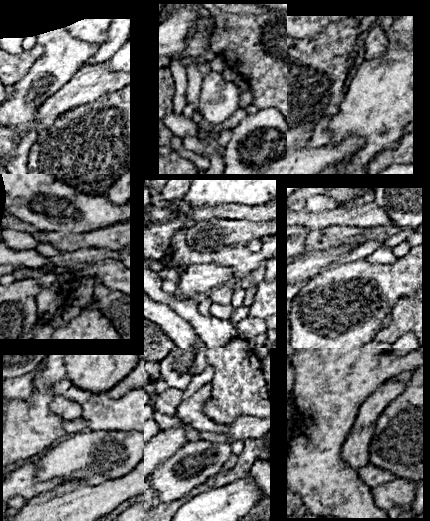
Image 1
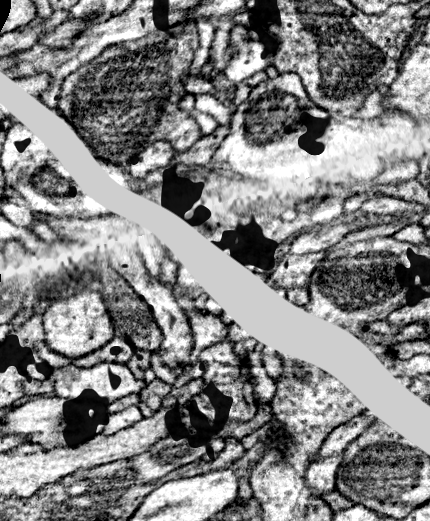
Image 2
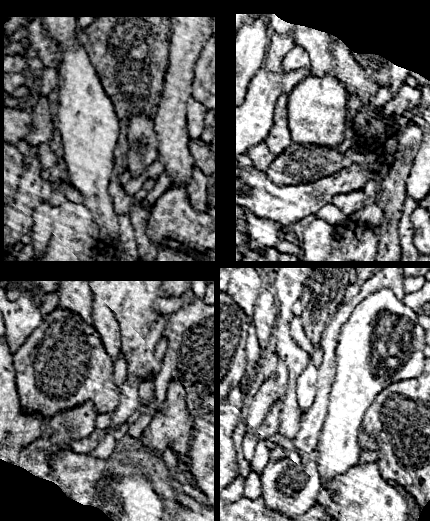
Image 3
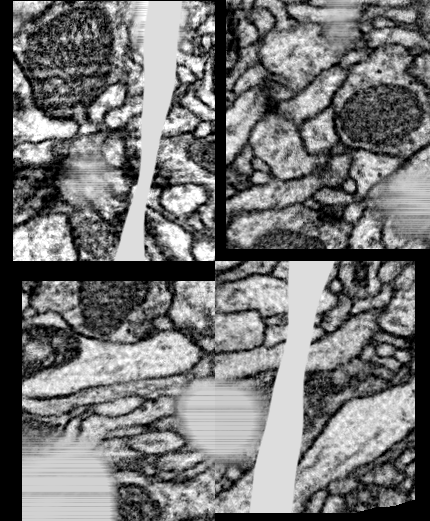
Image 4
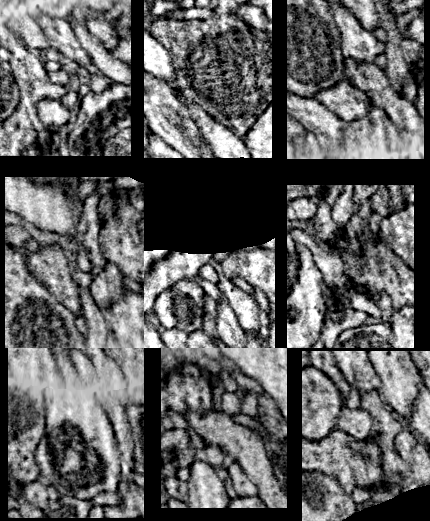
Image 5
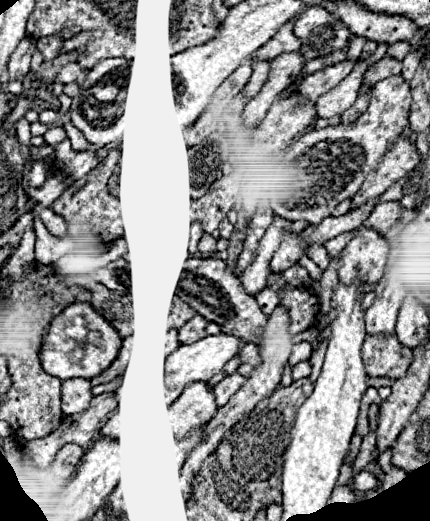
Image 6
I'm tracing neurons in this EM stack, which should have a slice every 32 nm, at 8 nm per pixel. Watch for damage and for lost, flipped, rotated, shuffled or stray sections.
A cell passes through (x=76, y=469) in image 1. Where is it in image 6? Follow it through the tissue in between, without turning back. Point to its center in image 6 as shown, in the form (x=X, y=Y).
(x=198, y=404)

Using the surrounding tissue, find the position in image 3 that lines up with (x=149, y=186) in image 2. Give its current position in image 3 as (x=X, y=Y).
(x=401, y=221)

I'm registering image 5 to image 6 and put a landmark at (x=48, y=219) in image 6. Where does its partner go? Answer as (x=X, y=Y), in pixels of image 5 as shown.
(x=292, y=214)

